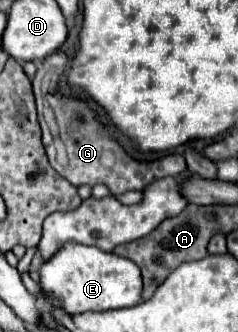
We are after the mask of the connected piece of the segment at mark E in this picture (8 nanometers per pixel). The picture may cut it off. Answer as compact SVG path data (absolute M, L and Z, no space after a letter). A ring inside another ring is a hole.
M68 242L56 256L44 262L40 268L40 286L44 292L54 292L56 304L62 306L68 314L86 310L104 312L142 302L142 274L134 262L116 256L114 252L104 252L94 246L82 246L76 242Z

